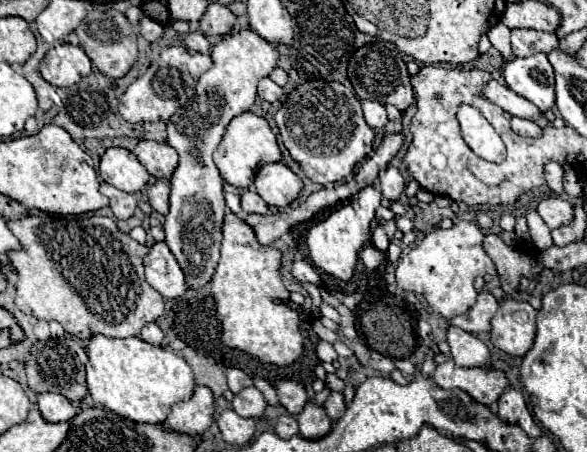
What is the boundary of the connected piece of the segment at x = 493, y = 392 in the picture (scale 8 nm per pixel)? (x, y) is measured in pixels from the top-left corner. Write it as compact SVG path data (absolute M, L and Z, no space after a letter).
M453 361L437 365L433 381L441 389L461 389L473 397L473 401L491 407L507 387L507 377L497 369L465 369Z

